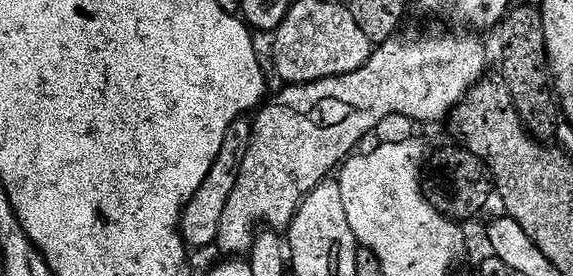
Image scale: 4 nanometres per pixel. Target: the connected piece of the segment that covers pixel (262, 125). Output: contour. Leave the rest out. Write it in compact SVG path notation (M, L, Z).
M441 28L405 35L395 35L386 44L376 45L369 61L349 76L332 76L313 84L291 84L282 87L278 96L268 97L267 103L256 113L253 141L247 146L247 158L243 158L243 166L239 166L239 182L235 182L235 190L231 190L231 199L219 222L215 248L222 252L222 257L241 258L252 252L255 233L262 226L269 230L288 229L307 194L330 179L349 159L356 149L353 147L364 136L372 137L384 119L402 115L418 125L433 124L444 116L446 119L469 89L486 75L485 48L473 37L476 35L460 36Z

